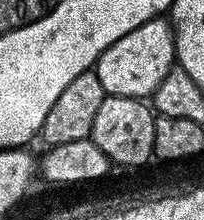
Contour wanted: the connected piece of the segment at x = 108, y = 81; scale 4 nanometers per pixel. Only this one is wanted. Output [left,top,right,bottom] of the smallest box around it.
[93,16,175,100]

